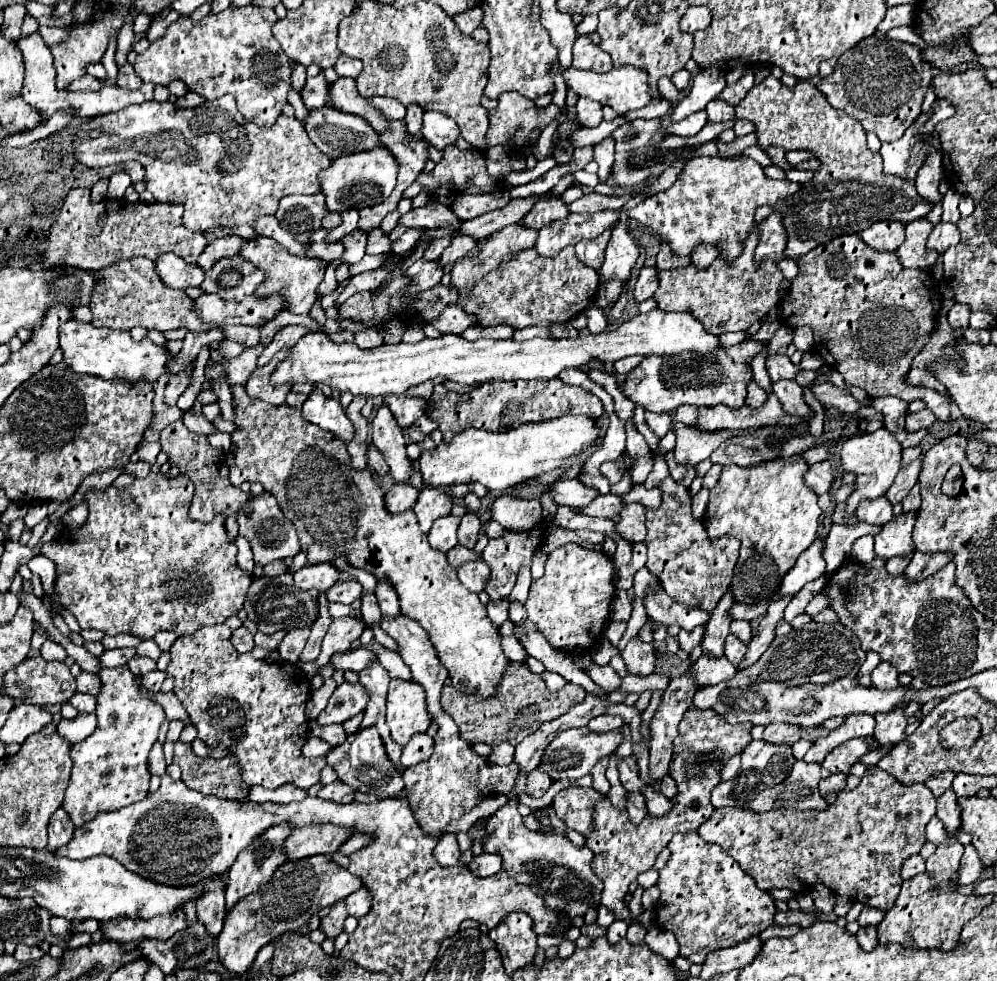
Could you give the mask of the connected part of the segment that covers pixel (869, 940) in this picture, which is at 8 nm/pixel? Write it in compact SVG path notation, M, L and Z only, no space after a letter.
M860 927L860 931L856 933L856 939L860 943L862 949L872 951L878 947L878 935L876 935L876 927Z

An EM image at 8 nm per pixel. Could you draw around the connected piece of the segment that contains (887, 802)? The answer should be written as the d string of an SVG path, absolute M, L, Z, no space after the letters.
M870 767L856 789L838 791L836 803L828 805L824 811L776 809L756 813L748 807L720 807L714 809L712 817L700 825L698 833L704 841L720 845L730 857L734 857L740 869L764 891L776 887L790 889L794 893L808 893L812 885L824 883L836 895L846 895L864 905L888 911L900 893L902 863L920 853L922 845L926 843L926 825L934 815L936 797L926 785L906 787L900 781L894 781L894 777L890 777L886 771Z

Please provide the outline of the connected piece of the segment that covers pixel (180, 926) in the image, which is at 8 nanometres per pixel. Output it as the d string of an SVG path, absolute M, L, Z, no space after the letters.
M184 907L174 909L168 915L154 917L154 919L128 919L128 917L118 917L114 921L100 921L100 931L104 939L112 941L144 941L144 939L160 939L166 941L174 933L184 931L188 927Z

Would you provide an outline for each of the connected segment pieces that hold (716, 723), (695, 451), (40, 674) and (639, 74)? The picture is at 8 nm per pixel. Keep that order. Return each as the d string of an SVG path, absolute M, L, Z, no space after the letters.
M688 709L678 727L680 735L674 739L674 751L690 751L694 755L722 751L722 763L726 763L734 753L740 753L752 741L750 729L752 725L746 723L730 725L716 713L694 713L694 709Z
M672 419L670 429L676 435L676 461L686 463L686 465L698 465L700 461L708 459L712 451L724 443L730 437L740 437L742 431L702 431L696 429L694 425L684 425L676 419Z
M26 657L14 669L4 675L4 693L12 699L30 705L48 705L48 703L66 703L76 691L76 681L70 675L68 667L60 661L46 661L38 657Z
M632 65L610 69L608 73L580 71L580 69L570 67L570 69L564 71L564 79L566 79L566 85L574 93L578 93L580 97L588 97L592 101L598 101L602 105L610 105L618 115L624 115L626 111L636 109L636 107L644 107L652 101L650 99L652 91L650 91L650 85L648 85L648 73L638 69L638 67L632 67Z

